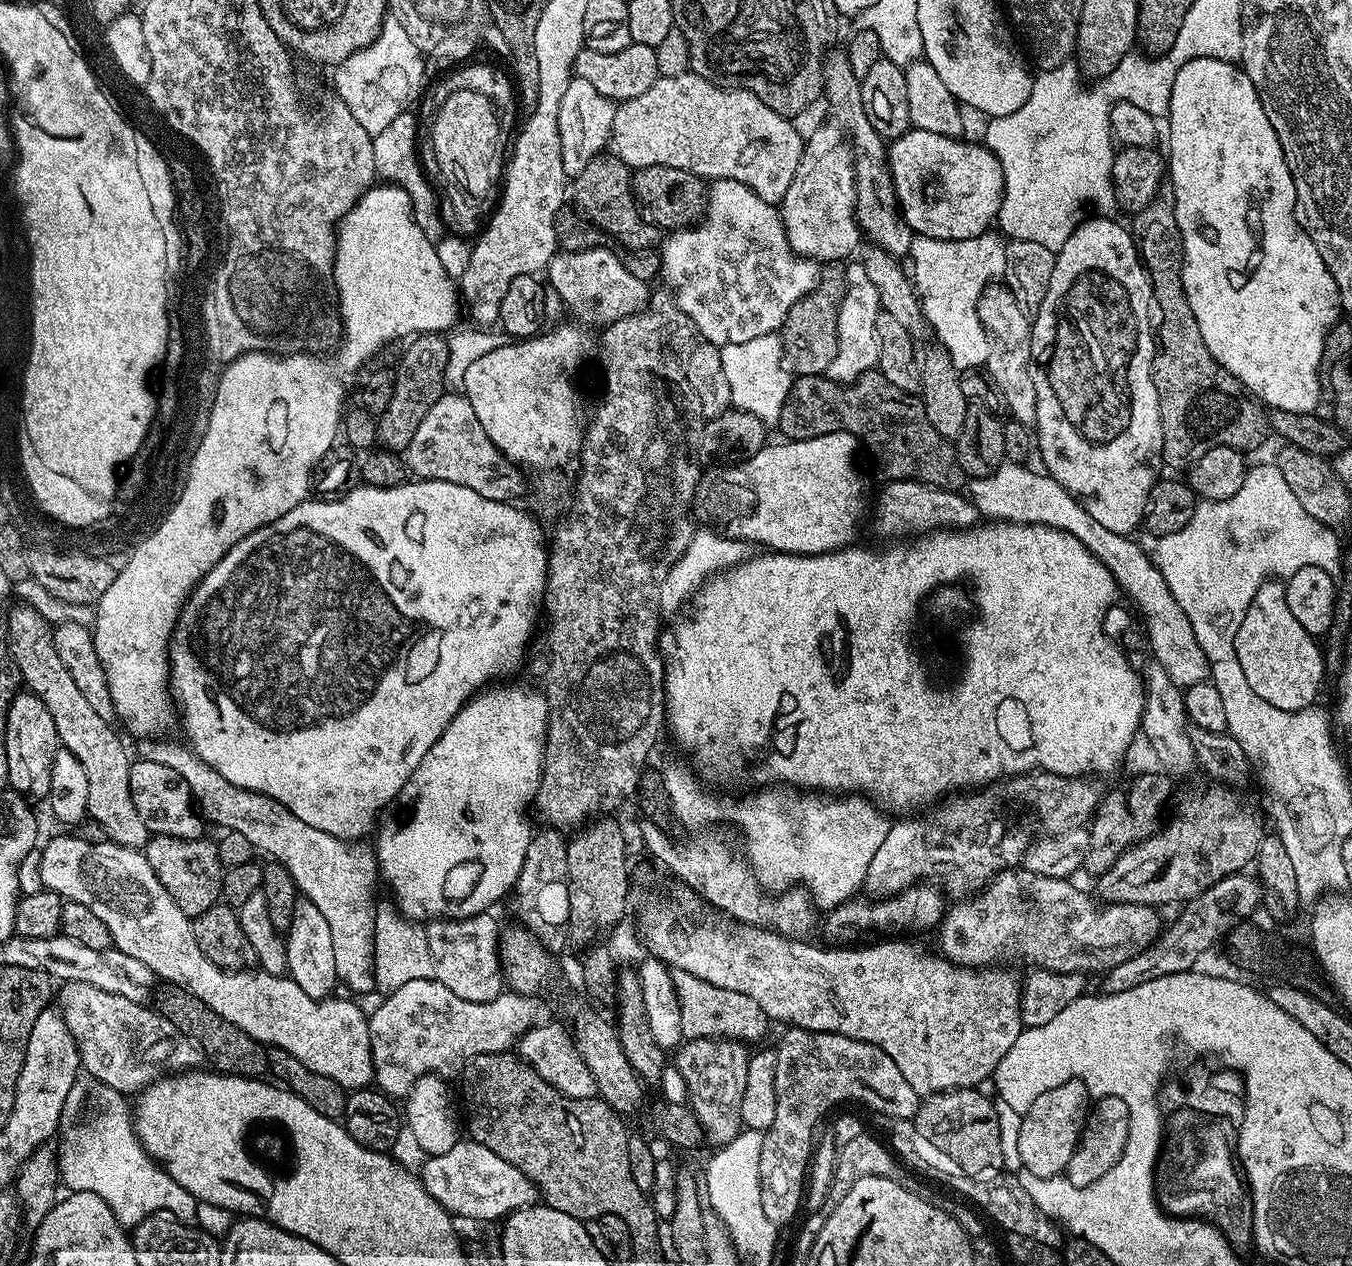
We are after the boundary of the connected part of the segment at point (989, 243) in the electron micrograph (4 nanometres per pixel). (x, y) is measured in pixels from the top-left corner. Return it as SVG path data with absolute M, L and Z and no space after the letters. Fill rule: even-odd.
M996 230L983 232L974 238L962 238L951 242L941 242L938 238L919 237L920 260L910 264L910 279L916 286L916 294L920 297L920 310L924 314L929 327L938 330L947 344L952 348L957 364L971 364L974 370L980 370L988 363L988 339L986 330L982 330L978 318L978 302L984 289L997 278L1004 276L1006 270L1005 237L1000 237Z

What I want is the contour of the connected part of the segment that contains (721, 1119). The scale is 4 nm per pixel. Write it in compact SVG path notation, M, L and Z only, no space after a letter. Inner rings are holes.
M703 1036L697 1040L685 1039L675 1049L674 1055L674 1066L680 1071L682 1078L686 1078L687 1103L705 1132L706 1140L709 1140L712 1146L730 1143L742 1130L740 1107L742 1093L746 1090L749 1045L739 1040Z

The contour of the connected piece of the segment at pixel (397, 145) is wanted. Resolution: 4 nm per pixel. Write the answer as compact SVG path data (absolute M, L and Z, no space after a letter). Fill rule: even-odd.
M413 111L398 114L385 129L373 137L374 162L377 175L385 181L398 185L410 197L412 217L432 243L441 242L445 235L444 222L440 216L438 200L433 188L430 186L416 156L414 144L416 142L417 115Z

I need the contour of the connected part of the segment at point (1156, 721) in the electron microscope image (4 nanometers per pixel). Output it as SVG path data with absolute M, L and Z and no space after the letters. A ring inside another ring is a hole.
M1148 662L1142 668L1144 682L1144 713L1140 719L1140 732L1148 739L1152 752L1161 769L1173 778L1188 776L1192 771L1197 771L1196 755L1194 746L1190 742L1188 729L1190 721L1184 705L1182 688L1170 680L1166 671L1155 662Z

